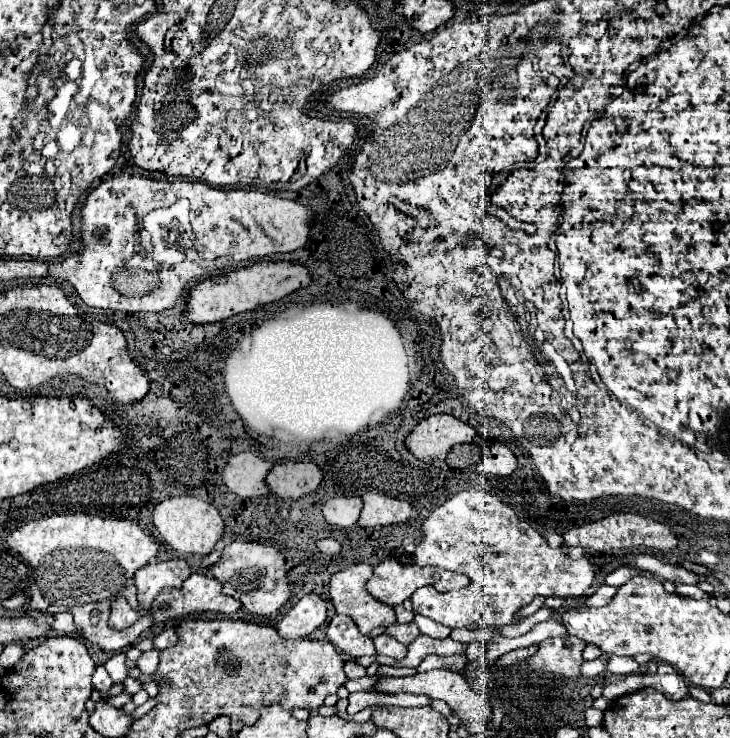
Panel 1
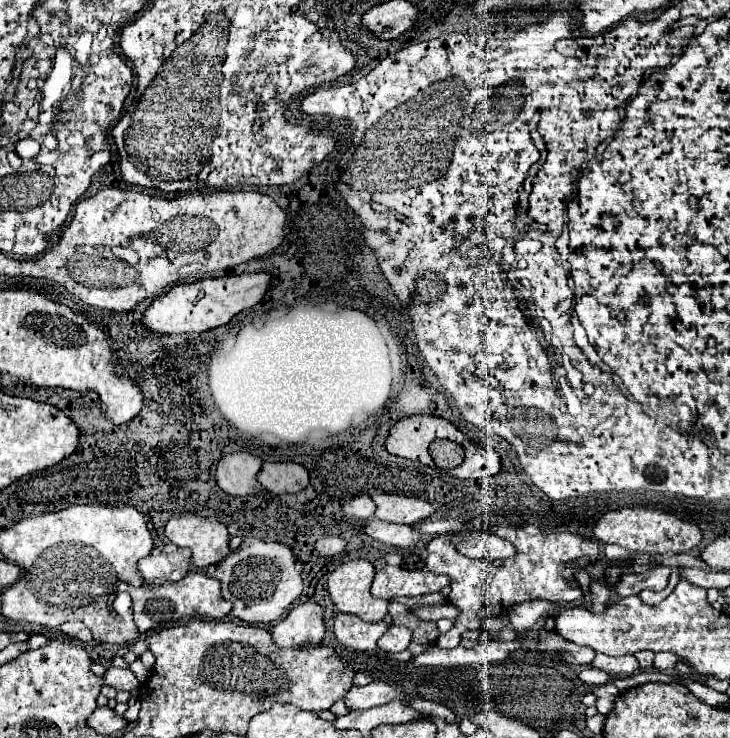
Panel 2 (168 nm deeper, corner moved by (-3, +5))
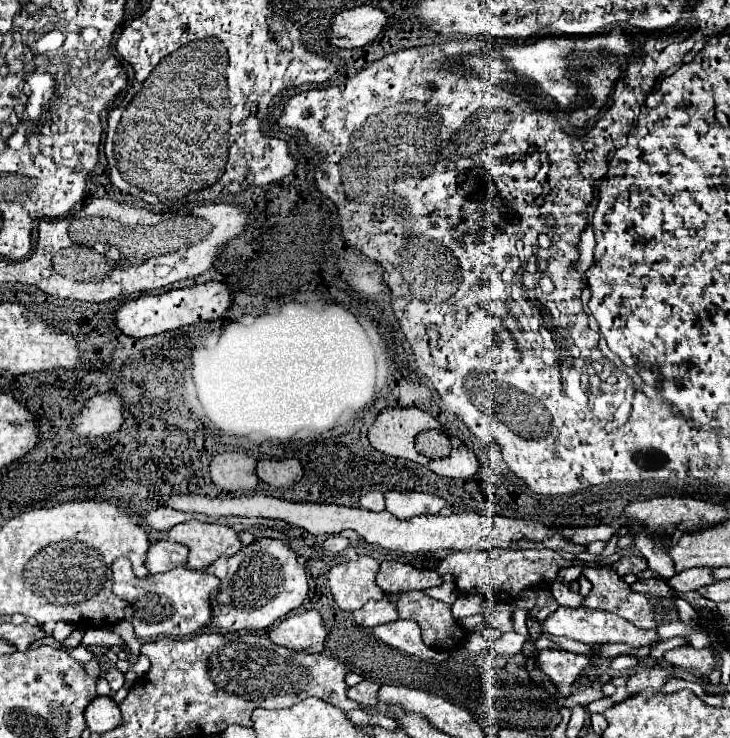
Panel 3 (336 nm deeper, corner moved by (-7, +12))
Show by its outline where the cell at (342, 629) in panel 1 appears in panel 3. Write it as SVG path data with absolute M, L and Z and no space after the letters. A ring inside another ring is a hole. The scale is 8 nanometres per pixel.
M383 596L381 600L369 600L361 610L353 612L357 624L365 628L373 628L377 624L387 624L399 618L395 604L389 600L389 596Z

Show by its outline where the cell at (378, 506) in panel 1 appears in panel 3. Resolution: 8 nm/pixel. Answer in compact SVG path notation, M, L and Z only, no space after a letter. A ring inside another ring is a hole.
M387 492L385 494L387 510L397 518L411 518L421 514L439 514L445 506L445 500L435 494L419 492Z

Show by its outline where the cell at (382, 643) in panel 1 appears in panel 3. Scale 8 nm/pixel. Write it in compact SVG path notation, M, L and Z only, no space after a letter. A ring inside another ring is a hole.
M395 620L389 624L379 624L377 628L373 628L373 634L385 642L387 646L393 646L405 654L413 654L421 660L435 660L435 662L447 662L449 654L447 652L439 652L439 650L431 650L423 644L421 640L421 632L419 632L419 624L415 620Z

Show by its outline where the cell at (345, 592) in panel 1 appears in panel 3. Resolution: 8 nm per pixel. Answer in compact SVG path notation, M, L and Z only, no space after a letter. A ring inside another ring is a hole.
M359 556L355 562L337 564L329 570L329 588L335 604L353 612L365 606L371 598L383 598L383 590L375 584L379 564L371 556Z

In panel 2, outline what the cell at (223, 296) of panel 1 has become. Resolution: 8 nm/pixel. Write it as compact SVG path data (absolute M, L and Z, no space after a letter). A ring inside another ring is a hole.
M259 271L259 273L241 273L233 277L215 277L215 279L201 279L187 285L175 285L169 293L155 299L145 315L143 323L151 331L159 333L201 333L215 329L219 325L229 323L237 313L251 309L257 305L269 291L273 275Z

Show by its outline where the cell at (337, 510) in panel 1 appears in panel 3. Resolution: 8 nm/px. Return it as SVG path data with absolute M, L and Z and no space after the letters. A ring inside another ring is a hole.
M377 490L367 492L365 496L361 496L361 508L373 510L373 512L383 512L385 510L385 498L383 498L383 494L377 492Z

